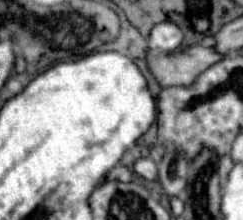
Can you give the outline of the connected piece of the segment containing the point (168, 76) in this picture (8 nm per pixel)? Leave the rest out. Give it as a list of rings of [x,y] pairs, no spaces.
[[[194,45],[184,53],[164,55],[160,59],[148,59],[152,75],[162,87],[168,85],[194,85],[198,75],[204,73],[210,65],[222,61],[226,55],[218,53],[212,47]]]

